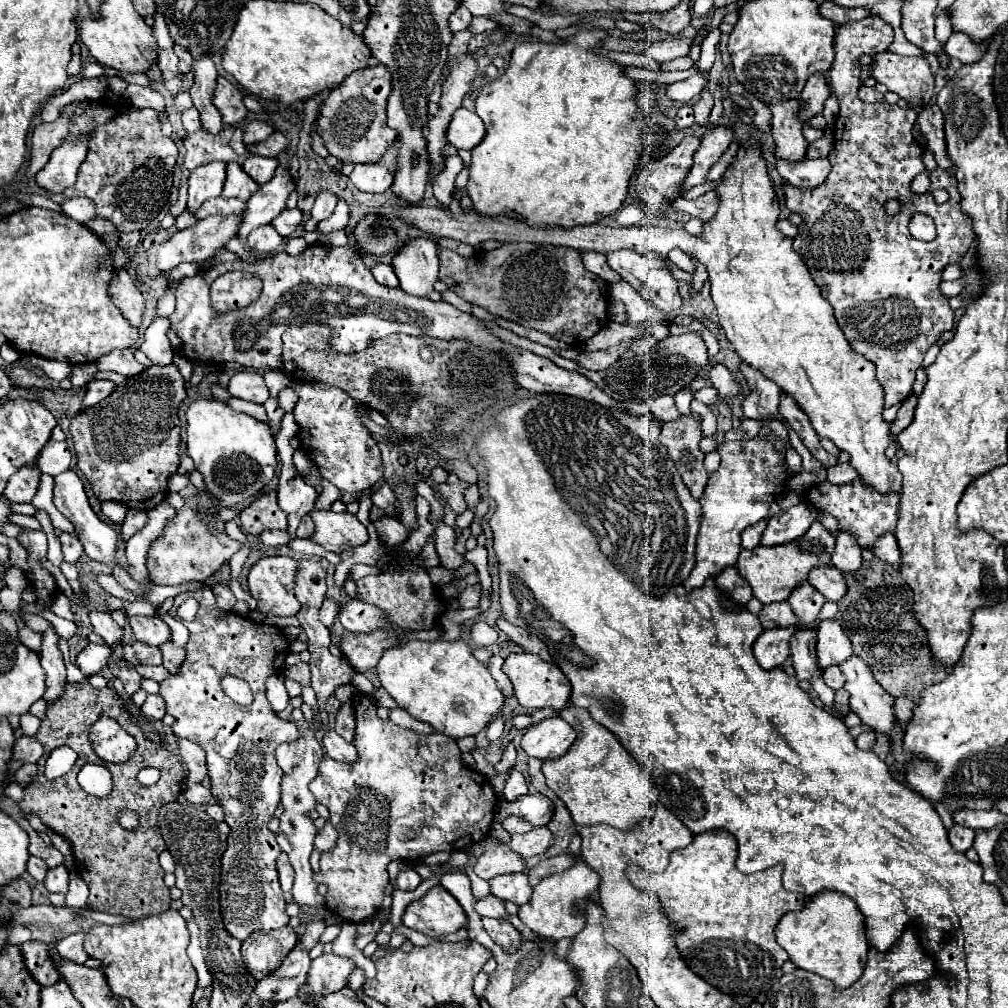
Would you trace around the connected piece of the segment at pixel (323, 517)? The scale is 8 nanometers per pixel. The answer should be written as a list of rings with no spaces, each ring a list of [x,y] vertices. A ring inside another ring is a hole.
[[[311,510],[311,518],[317,526],[313,540],[329,552],[349,550],[369,540],[367,528],[357,520],[355,514],[349,514],[349,512],[335,514],[331,510]]]

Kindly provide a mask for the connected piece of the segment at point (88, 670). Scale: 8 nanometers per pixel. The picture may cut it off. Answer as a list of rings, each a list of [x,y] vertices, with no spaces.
[[[87,644],[87,648],[77,654],[75,666],[77,666],[85,676],[97,674],[97,672],[101,672],[101,670],[107,666],[109,652],[111,652],[111,648],[105,646],[105,644]]]

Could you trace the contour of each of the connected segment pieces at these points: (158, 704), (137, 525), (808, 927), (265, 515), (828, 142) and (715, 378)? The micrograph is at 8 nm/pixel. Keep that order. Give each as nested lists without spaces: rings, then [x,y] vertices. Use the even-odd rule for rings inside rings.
[[[149,694],[147,700],[145,700],[145,704],[141,706],[141,712],[145,716],[161,720],[165,716],[165,700],[161,696],[157,696],[157,694]]]
[[[129,510],[125,524],[121,526],[121,536],[123,540],[129,540],[135,532],[139,532],[143,526],[147,524],[147,512],[137,512],[137,510]]]
[[[821,892],[817,900],[807,900],[801,912],[787,912],[775,926],[775,938],[797,968],[831,980],[837,990],[849,988],[863,974],[869,944],[861,916],[857,906],[845,896],[837,896],[837,892]]]
[[[271,490],[257,500],[253,500],[245,510],[239,514],[241,528],[245,534],[259,536],[263,530],[287,530],[287,514],[277,504],[277,492]]]
[[[825,134],[823,138],[809,144],[807,158],[825,158],[831,150],[833,150],[833,138],[829,134]]]
[[[715,364],[709,370],[709,378],[723,400],[731,400],[733,396],[739,394],[739,386],[735,384],[735,378],[731,376],[731,372],[723,364]]]

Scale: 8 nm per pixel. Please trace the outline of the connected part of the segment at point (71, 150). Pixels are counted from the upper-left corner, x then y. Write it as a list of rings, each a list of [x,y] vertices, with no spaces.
[[[89,136],[79,138],[75,144],[63,144],[53,150],[45,168],[35,176],[35,182],[51,194],[61,194],[75,184],[81,160],[85,158]]]

